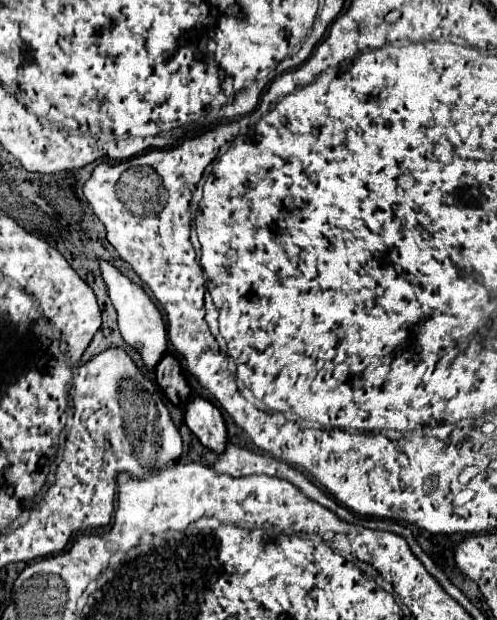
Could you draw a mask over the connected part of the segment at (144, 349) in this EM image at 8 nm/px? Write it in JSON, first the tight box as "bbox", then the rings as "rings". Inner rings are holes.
{"bbox":[100,262,168,370],"rings":[[[100,262],[100,270],[102,270],[104,282],[108,284],[108,296],[118,312],[118,326],[120,326],[122,338],[142,356],[144,366],[148,370],[154,370],[158,366],[158,362],[166,356],[166,348],[168,348],[166,324],[164,324],[160,310],[154,306],[154,302],[148,298],[148,294],[138,284],[134,284],[130,278],[126,278],[118,268],[114,268],[108,262]]]}

